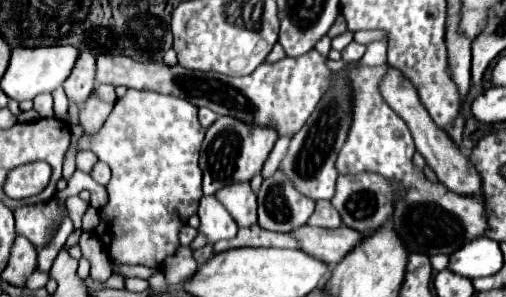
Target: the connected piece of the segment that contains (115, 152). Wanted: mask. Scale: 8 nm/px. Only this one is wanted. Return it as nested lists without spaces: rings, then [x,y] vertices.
[[[128,89],[126,95],[116,101],[102,129],[94,137],[82,135],[78,139],[78,151],[94,151],[96,157],[112,169],[112,179],[106,185],[110,199],[106,207],[100,209],[100,225],[96,227],[96,235],[100,241],[104,241],[104,247],[114,261],[126,265],[138,263],[146,267],[158,267],[168,255],[176,251],[180,245],[178,233],[184,225],[184,219],[188,221],[188,217],[198,211],[198,201],[202,197],[202,171],[198,167],[198,153],[204,135],[206,129],[198,123],[198,107],[186,99],[160,95],[156,91]]]

